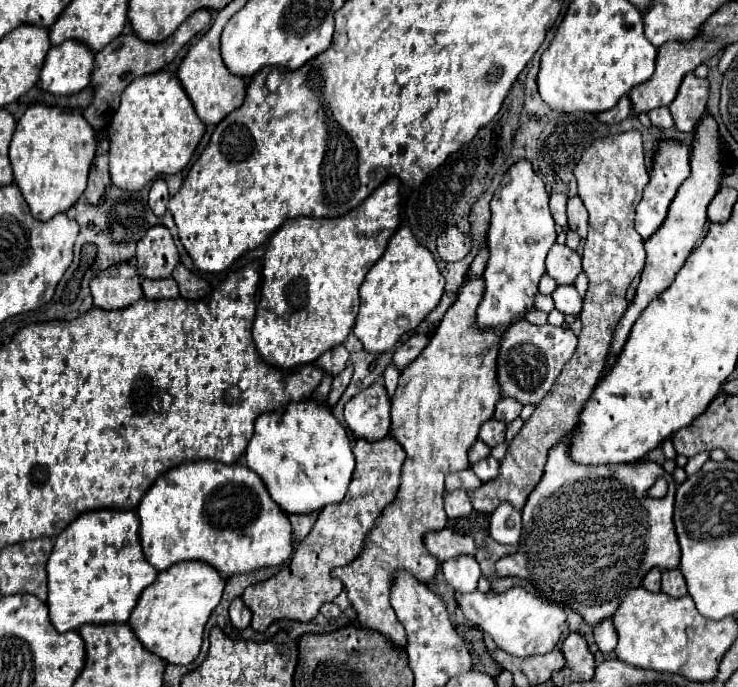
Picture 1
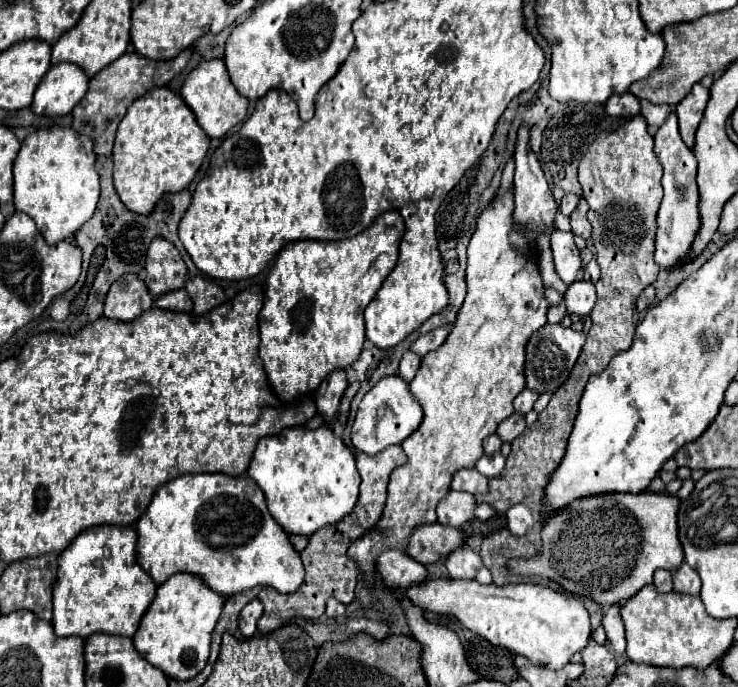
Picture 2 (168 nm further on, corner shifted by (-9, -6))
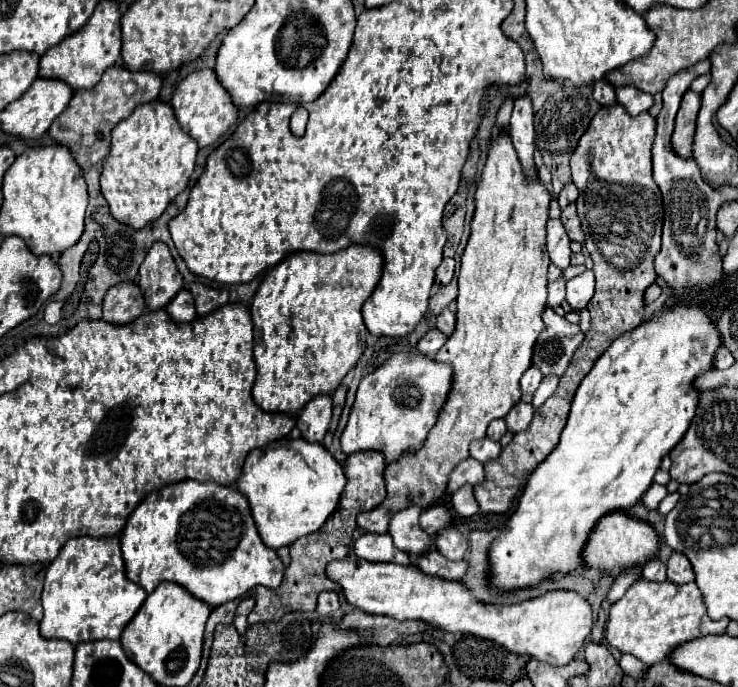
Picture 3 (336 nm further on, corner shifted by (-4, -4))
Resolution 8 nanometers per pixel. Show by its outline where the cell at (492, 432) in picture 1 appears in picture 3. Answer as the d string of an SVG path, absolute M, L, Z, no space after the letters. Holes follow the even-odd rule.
M519 401L519 403L513 407L513 411L509 411L509 415L505 415L507 429L509 429L511 433L523 431L525 427L529 427L529 423L531 423L531 419L533 419L533 413L535 413L533 405Z

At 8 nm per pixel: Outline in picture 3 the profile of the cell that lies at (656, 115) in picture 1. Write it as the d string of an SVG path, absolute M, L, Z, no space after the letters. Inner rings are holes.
M619 87L619 89L615 89L615 93L617 93L617 101L631 115L639 115L639 113L649 111L653 107L653 97L649 93L639 91L637 87Z

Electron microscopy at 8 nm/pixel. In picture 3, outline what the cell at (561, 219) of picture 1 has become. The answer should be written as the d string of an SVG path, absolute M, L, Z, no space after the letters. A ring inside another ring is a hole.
M569 183L569 185L565 185L563 189L561 189L561 193L557 195L557 201L559 201L559 205L561 205L561 209L565 209L569 203L573 203L575 199L577 199L577 187L573 185L573 183Z

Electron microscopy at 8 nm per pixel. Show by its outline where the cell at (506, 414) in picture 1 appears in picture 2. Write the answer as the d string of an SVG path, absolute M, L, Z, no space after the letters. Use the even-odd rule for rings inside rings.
M524 387L524 389L518 393L518 397L514 399L514 409L516 409L518 413L526 415L526 413L534 407L534 401L536 401L536 399L538 399L538 393L532 391L532 389L528 389L528 387Z

